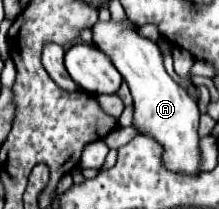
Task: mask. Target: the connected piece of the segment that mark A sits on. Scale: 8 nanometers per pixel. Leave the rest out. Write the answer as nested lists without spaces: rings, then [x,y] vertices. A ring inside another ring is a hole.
[[[130,21],[126,23],[96,23],[92,27],[94,33],[94,45],[102,49],[122,75],[122,79],[128,83],[130,93],[134,97],[134,119],[132,127],[138,131],[138,135],[146,135],[154,141],[160,141],[162,145],[162,165],[172,169],[174,173],[186,173],[186,175],[198,175],[200,173],[200,147],[198,147],[198,105],[188,95],[186,89],[182,89],[164,69],[160,49],[154,41],[144,39],[138,35],[134,25]]]

